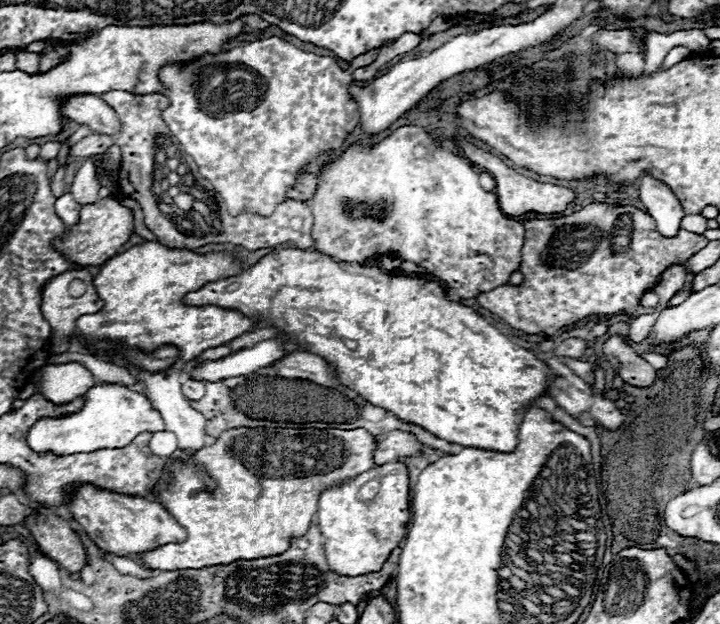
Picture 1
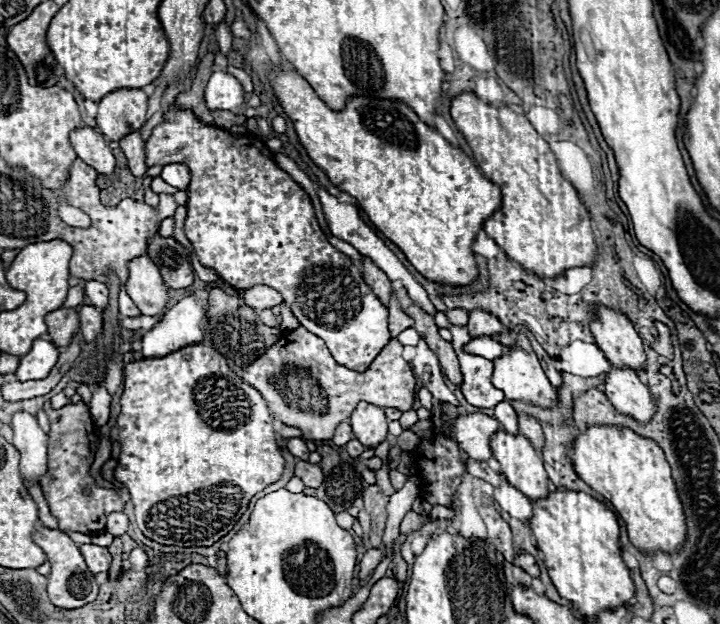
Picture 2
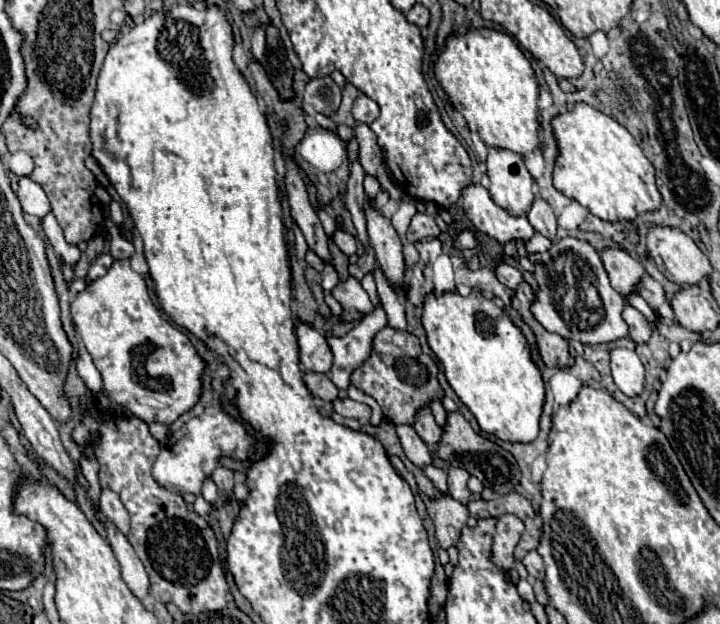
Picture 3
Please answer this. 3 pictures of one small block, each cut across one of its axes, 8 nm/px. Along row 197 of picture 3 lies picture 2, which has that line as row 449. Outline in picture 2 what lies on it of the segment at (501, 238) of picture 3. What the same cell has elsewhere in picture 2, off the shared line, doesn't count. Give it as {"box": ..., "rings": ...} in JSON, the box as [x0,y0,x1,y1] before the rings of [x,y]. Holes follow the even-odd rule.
{"box":[454,414,502,460],"rings":[[[462,414],[454,420],[454,438],[472,460],[488,460],[492,456],[488,442],[498,428],[502,426],[488,414]]]}

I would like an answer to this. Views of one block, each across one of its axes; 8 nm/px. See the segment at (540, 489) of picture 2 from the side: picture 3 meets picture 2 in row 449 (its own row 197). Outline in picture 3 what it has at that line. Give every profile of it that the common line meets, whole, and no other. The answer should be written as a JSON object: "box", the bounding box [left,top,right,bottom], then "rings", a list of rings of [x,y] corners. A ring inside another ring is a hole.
{"box":[486,146,534,216],"rings":[[[488,146],[486,176],[488,192],[500,208],[514,216],[528,212],[534,200],[532,176],[526,170],[520,154],[506,148]]]}

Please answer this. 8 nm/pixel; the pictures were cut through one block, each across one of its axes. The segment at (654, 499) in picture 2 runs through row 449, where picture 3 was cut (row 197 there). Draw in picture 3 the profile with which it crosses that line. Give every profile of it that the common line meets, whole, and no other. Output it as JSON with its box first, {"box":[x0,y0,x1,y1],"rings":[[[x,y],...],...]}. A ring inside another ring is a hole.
{"box":[552,104,660,220],"rings":[[[574,104],[572,110],[566,110],[552,118],[552,130],[558,146],[558,156],[554,160],[554,186],[568,198],[586,206],[594,216],[602,220],[634,220],[640,212],[656,210],[660,206],[660,192],[654,182],[654,168],[648,158],[642,154],[640,146],[632,134],[618,124],[614,118],[602,114],[594,106]]]}

